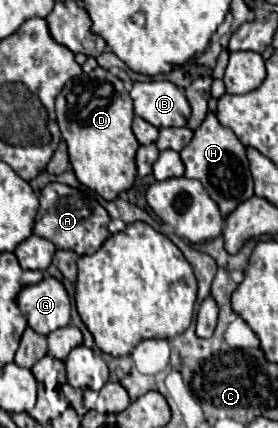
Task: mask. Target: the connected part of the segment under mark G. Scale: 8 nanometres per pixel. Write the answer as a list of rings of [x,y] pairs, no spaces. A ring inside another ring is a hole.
[[[45,277],[37,285],[27,285],[17,297],[21,313],[39,335],[49,335],[69,323],[71,301],[65,287],[55,277]]]

